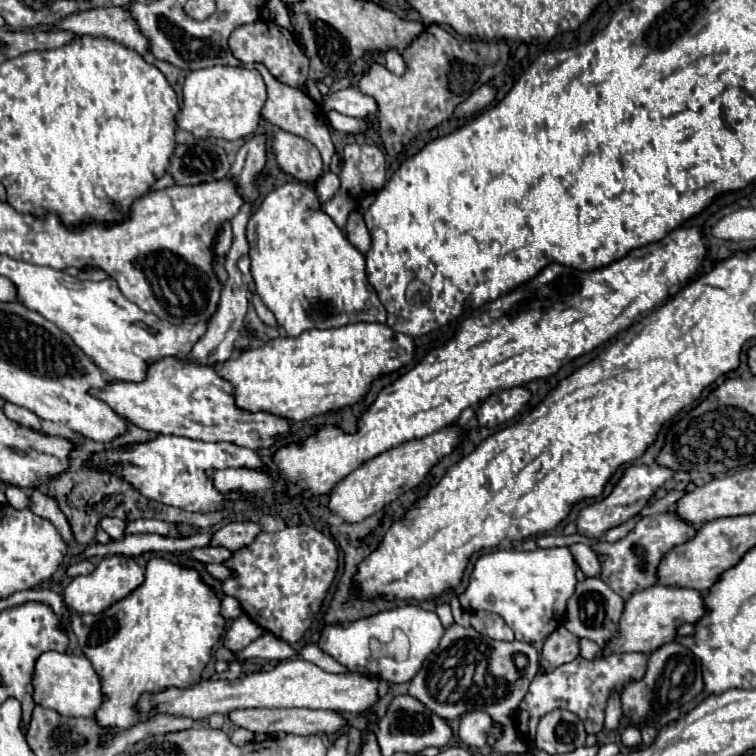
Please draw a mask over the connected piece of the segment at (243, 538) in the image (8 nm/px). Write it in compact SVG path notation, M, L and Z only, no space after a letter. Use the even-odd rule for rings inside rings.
M244 521L244 523L228 523L226 527L212 533L210 545L212 547L224 547L228 551L238 551L246 545L250 545L256 539L256 523Z

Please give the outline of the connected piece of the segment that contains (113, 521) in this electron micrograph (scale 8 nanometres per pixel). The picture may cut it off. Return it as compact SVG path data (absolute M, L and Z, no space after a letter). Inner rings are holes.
M104 517L100 521L100 527L114 539L114 541L122 541L126 537L126 521L118 519L118 517Z

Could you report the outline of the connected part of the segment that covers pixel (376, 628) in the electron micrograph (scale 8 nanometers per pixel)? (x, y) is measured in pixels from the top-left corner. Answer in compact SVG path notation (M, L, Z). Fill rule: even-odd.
M404 605L404 607L396 607L360 621L354 621L348 627L328 625L322 629L322 637L318 645L324 651L328 651L328 655L332 655L346 669L370 673L394 685L394 683L408 683L420 671L426 657L434 653L434 649L438 649L442 635L444 635L444 627L436 613L424 611L422 607L416 607L416 605ZM394 637L402 639L409 645L408 657L404 661L396 659L396 655L386 647Z

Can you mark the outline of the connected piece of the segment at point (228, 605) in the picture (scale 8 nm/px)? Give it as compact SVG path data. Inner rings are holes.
M224 597L224 599L222 599L220 615L222 615L226 621L236 619L240 613L242 613L242 607L240 607L240 603L238 603L234 597Z

